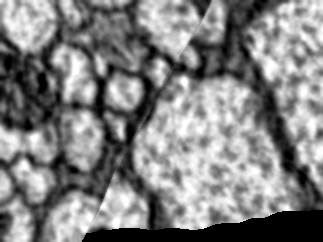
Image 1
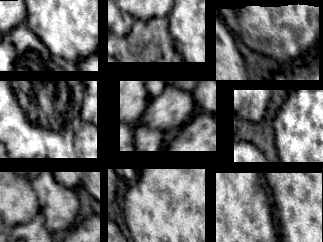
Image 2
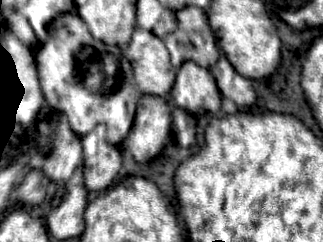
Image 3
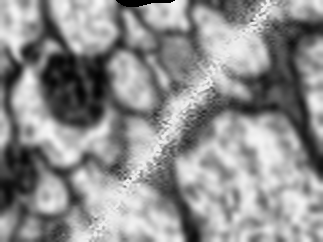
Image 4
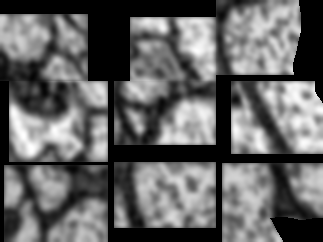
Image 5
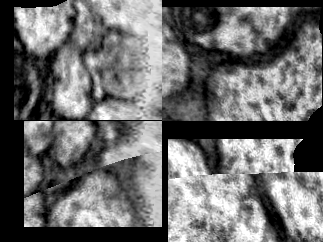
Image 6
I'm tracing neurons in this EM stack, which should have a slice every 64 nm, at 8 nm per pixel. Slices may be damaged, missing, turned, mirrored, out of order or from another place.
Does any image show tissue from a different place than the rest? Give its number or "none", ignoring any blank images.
none

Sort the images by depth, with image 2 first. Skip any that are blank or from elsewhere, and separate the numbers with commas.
2, 1, 6, 4, 5, 3

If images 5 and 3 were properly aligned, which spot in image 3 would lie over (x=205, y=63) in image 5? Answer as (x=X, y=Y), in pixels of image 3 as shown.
(x=238, y=40)

